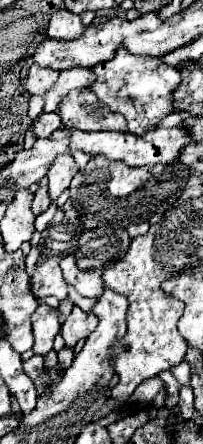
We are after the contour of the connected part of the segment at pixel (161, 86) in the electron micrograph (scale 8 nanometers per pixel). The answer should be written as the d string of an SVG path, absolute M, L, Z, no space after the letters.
M118 47L114 59L98 63L90 69L96 75L96 81L90 85L90 89L96 93L100 103L110 107L110 111L126 117L130 133L142 135L144 131L154 129L164 115L172 113L170 93L180 85L182 79L176 67L168 67L162 57L132 55L126 47Z

